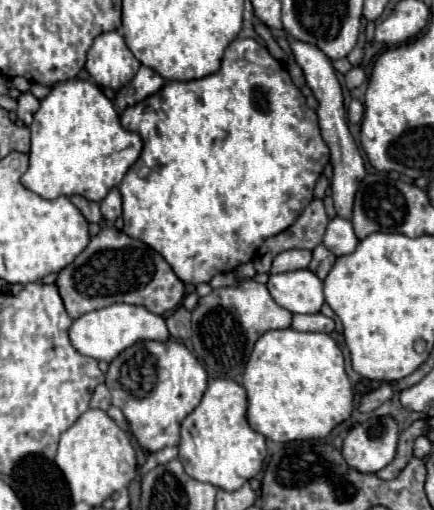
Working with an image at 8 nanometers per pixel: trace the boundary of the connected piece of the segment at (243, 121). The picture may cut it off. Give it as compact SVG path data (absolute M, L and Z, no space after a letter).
M236 38L226 48L224 58L222 58L222 66L220 66L218 72L214 72L210 76L204 76L204 78L198 78L198 80L166 84L160 92L156 92L156 94L148 96L146 100L126 108L122 118L120 118L120 122L122 122L122 126L126 130L136 132L142 138L142 142L144 142L142 156L130 166L130 172L126 172L122 184L118 184L118 190L122 194L122 202L124 202L124 214L122 214L122 218L124 218L124 232L130 238L142 240L150 248L154 248L158 254L162 254L166 258L166 262L172 266L174 274L184 284L192 284L192 286L198 286L202 282L210 282L216 274L232 272L240 264L250 262L252 256L256 254L256 250L262 246L262 242L266 238L276 236L278 232L282 232L290 224L294 224L294 220L304 212L306 204L312 202L312 198L314 198L312 196L314 184L316 184L318 176L322 174L324 166L330 160L330 150L328 150L326 142L324 142L324 148L322 148L322 136L320 136L316 112L306 106L306 98L294 86L294 82L292 82L290 74L286 72L284 64L278 62L254 38Z

